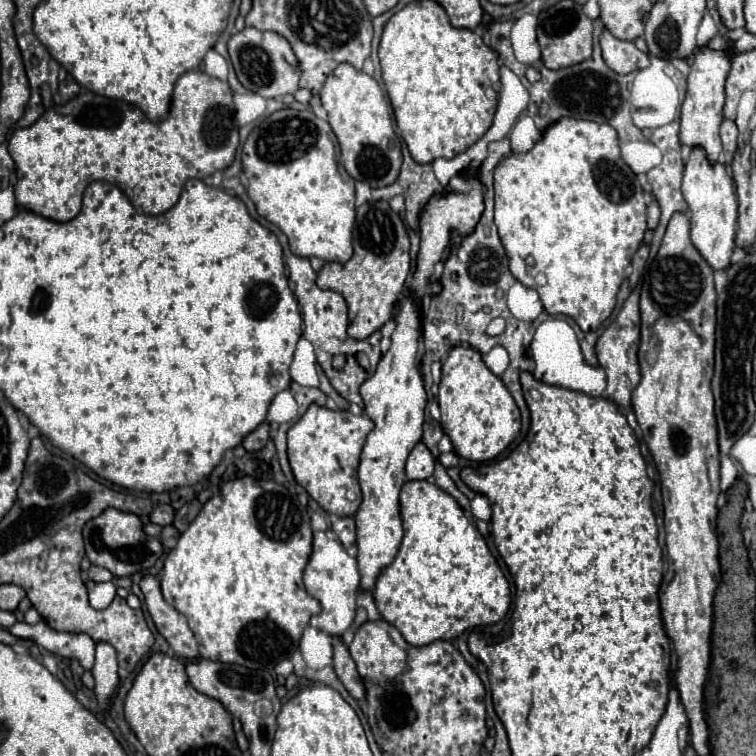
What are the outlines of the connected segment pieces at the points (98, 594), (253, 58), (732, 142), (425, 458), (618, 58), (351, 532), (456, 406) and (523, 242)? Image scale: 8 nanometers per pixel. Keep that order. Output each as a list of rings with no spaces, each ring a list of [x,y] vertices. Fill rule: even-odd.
[[[88,582],[88,596],[90,596],[90,606],[96,610],[102,610],[110,606],[110,602],[116,596],[116,586],[112,582]]]
[[[244,28],[228,40],[228,54],[232,58],[238,80],[252,92],[264,98],[278,98],[284,94],[294,94],[300,86],[300,66],[294,50],[286,38],[276,32],[262,32],[256,28]]]
[[[724,120],[722,128],[720,128],[720,136],[722,136],[722,144],[724,144],[724,162],[730,164],[736,152],[736,138],[738,138],[738,128],[732,120]]]
[[[418,442],[408,456],[406,476],[408,480],[426,480],[434,472],[434,458],[424,442]]]
[[[608,30],[602,32],[600,46],[602,46],[604,62],[614,72],[618,72],[618,74],[630,74],[630,72],[646,68],[650,64],[648,54],[640,52],[634,46],[634,42],[630,42],[630,40],[618,40]]]
[[[338,518],[332,524],[332,530],[336,532],[336,536],[344,544],[344,548],[352,548],[356,544],[356,522],[354,522],[354,518]]]
[[[456,346],[444,360],[438,404],[442,412],[442,428],[454,444],[454,452],[466,460],[486,462],[496,458],[520,432],[520,410],[512,394],[472,346]]]
[[[560,118],[558,122],[554,122],[552,126],[548,126],[544,130],[542,140],[538,140],[530,152],[510,154],[496,166],[496,170],[494,170],[494,191],[494,223],[498,226],[500,240],[506,248],[508,260],[510,260],[510,272],[524,286],[530,286],[530,288],[538,290],[540,300],[542,300],[548,314],[566,314],[566,316],[574,318],[576,324],[584,332],[596,330],[612,314],[612,310],[616,306],[616,294],[618,294],[618,288],[620,288],[622,278],[624,278],[624,270],[630,264],[636,250],[640,248],[644,232],[646,232],[646,204],[644,204],[644,196],[642,196],[642,186],[640,186],[636,174],[630,170],[630,166],[626,162],[622,162],[616,130],[608,124],[598,124],[598,122],[590,122],[590,120]],[[526,256],[534,256],[536,264],[532,268],[524,262]]]

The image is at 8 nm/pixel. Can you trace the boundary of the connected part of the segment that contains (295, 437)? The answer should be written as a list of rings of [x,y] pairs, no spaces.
[[[312,404],[306,414],[288,430],[288,460],[294,478],[328,514],[354,516],[362,504],[358,484],[358,458],[374,422],[368,416],[354,416],[348,410],[328,410]]]

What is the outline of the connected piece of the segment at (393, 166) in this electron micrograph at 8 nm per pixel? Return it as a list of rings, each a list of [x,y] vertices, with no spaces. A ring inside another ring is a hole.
[[[340,64],[328,76],[320,98],[324,110],[328,112],[328,124],[338,138],[340,160],[346,172],[354,180],[366,182],[372,188],[390,186],[390,182],[398,178],[398,170],[402,166],[402,148],[392,128],[388,100],[378,82],[350,64]]]

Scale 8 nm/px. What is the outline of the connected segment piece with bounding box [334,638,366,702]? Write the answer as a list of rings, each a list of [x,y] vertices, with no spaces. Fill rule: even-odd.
[[[334,638],[334,670],[340,678],[340,682],[350,692],[350,696],[358,702],[366,702],[366,688],[362,686],[362,678],[358,678],[354,660],[350,658],[348,648],[342,644],[340,638]]]

